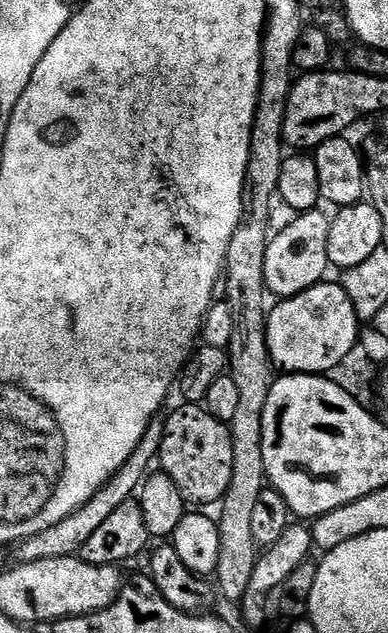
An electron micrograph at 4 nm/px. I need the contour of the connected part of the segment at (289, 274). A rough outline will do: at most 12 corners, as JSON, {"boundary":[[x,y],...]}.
{"boundary":[[304,212],[270,241],[266,287],[295,296],[323,283],[331,217]]}

